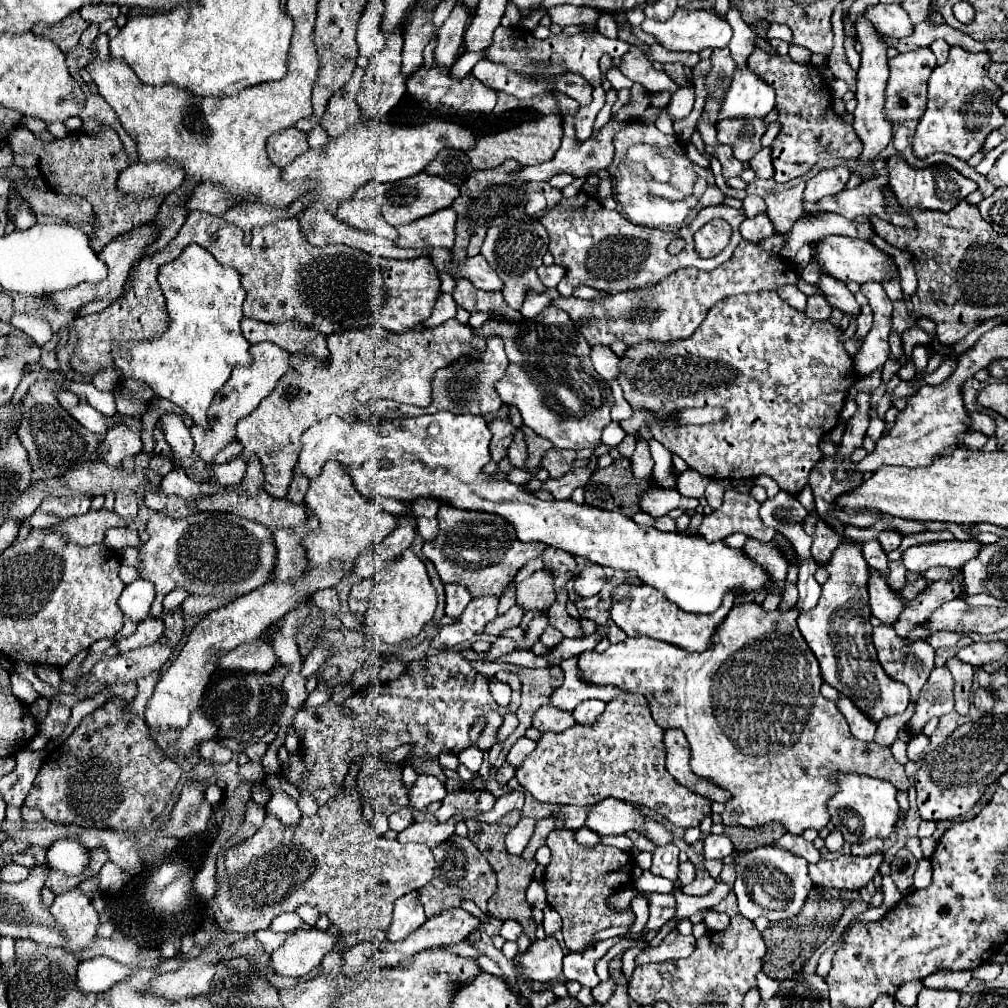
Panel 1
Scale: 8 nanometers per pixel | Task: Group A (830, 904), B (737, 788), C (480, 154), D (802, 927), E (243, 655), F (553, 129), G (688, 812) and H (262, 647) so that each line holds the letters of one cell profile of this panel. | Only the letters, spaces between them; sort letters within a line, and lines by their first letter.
A D
B
C F
E H
G

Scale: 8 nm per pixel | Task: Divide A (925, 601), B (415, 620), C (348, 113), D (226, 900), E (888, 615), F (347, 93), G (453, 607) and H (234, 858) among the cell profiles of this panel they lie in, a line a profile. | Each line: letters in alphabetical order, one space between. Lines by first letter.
A
B
C F
D H
E
G

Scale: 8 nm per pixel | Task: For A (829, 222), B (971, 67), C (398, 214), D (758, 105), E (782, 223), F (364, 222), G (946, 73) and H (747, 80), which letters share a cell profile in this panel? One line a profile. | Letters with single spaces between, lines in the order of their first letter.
A
B G
C
D H
E
F

